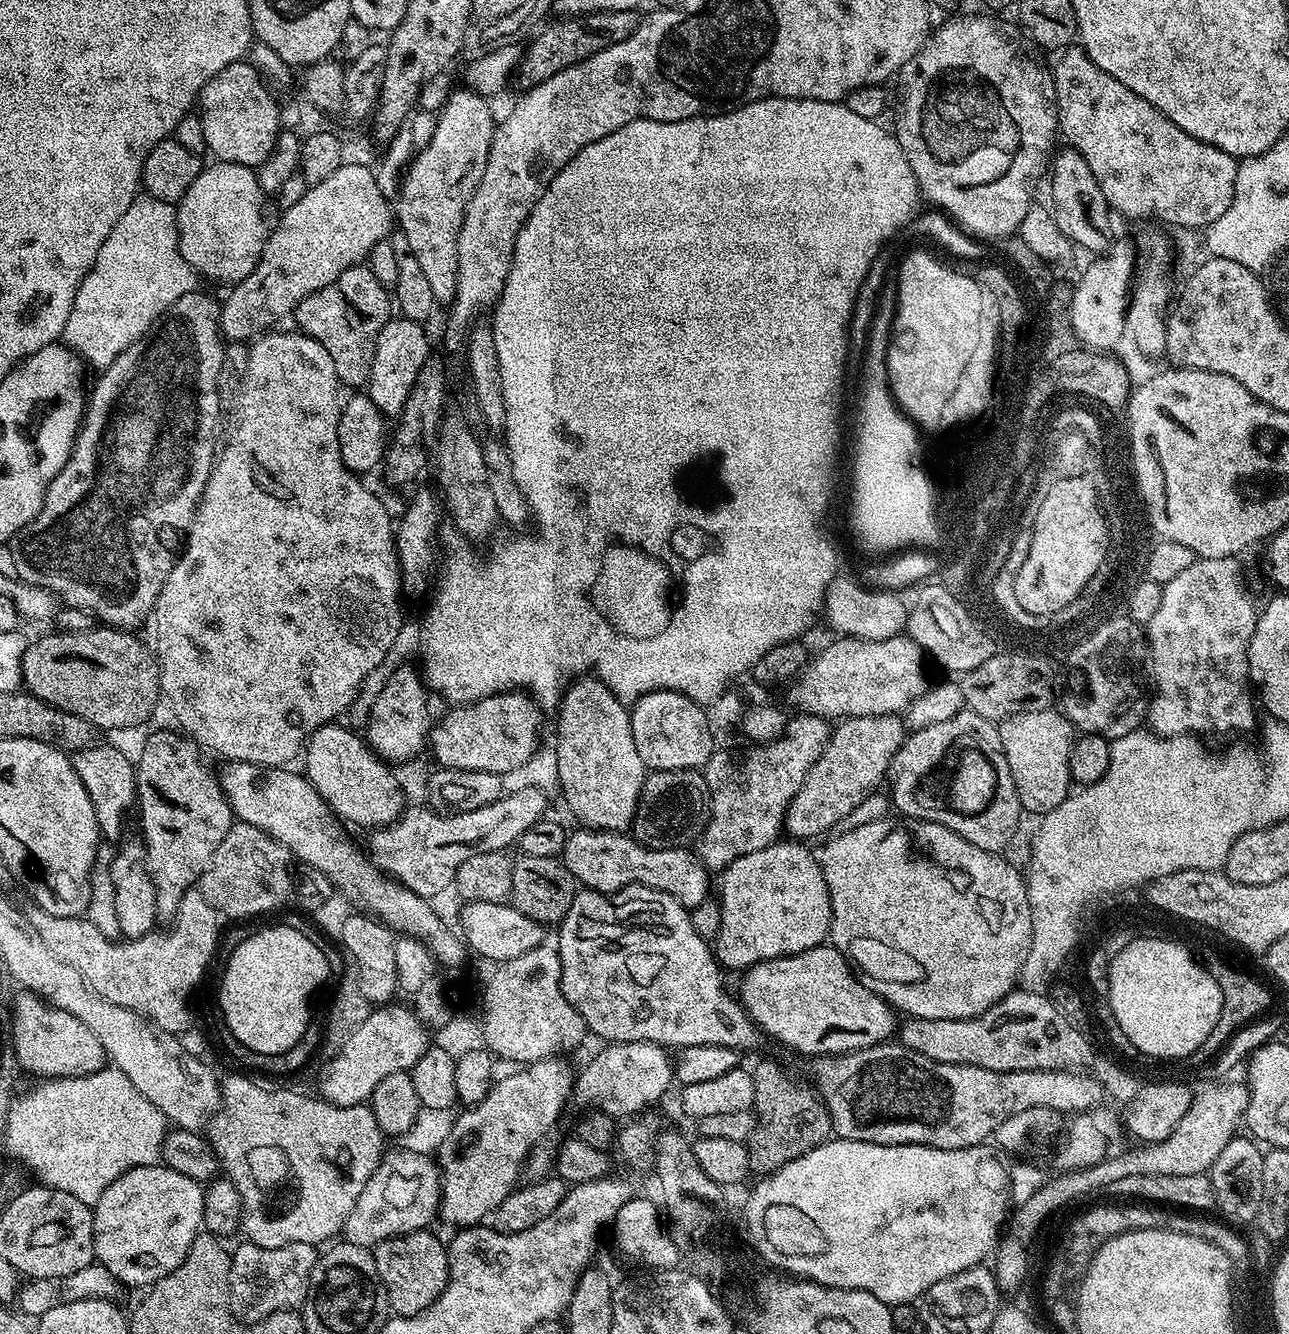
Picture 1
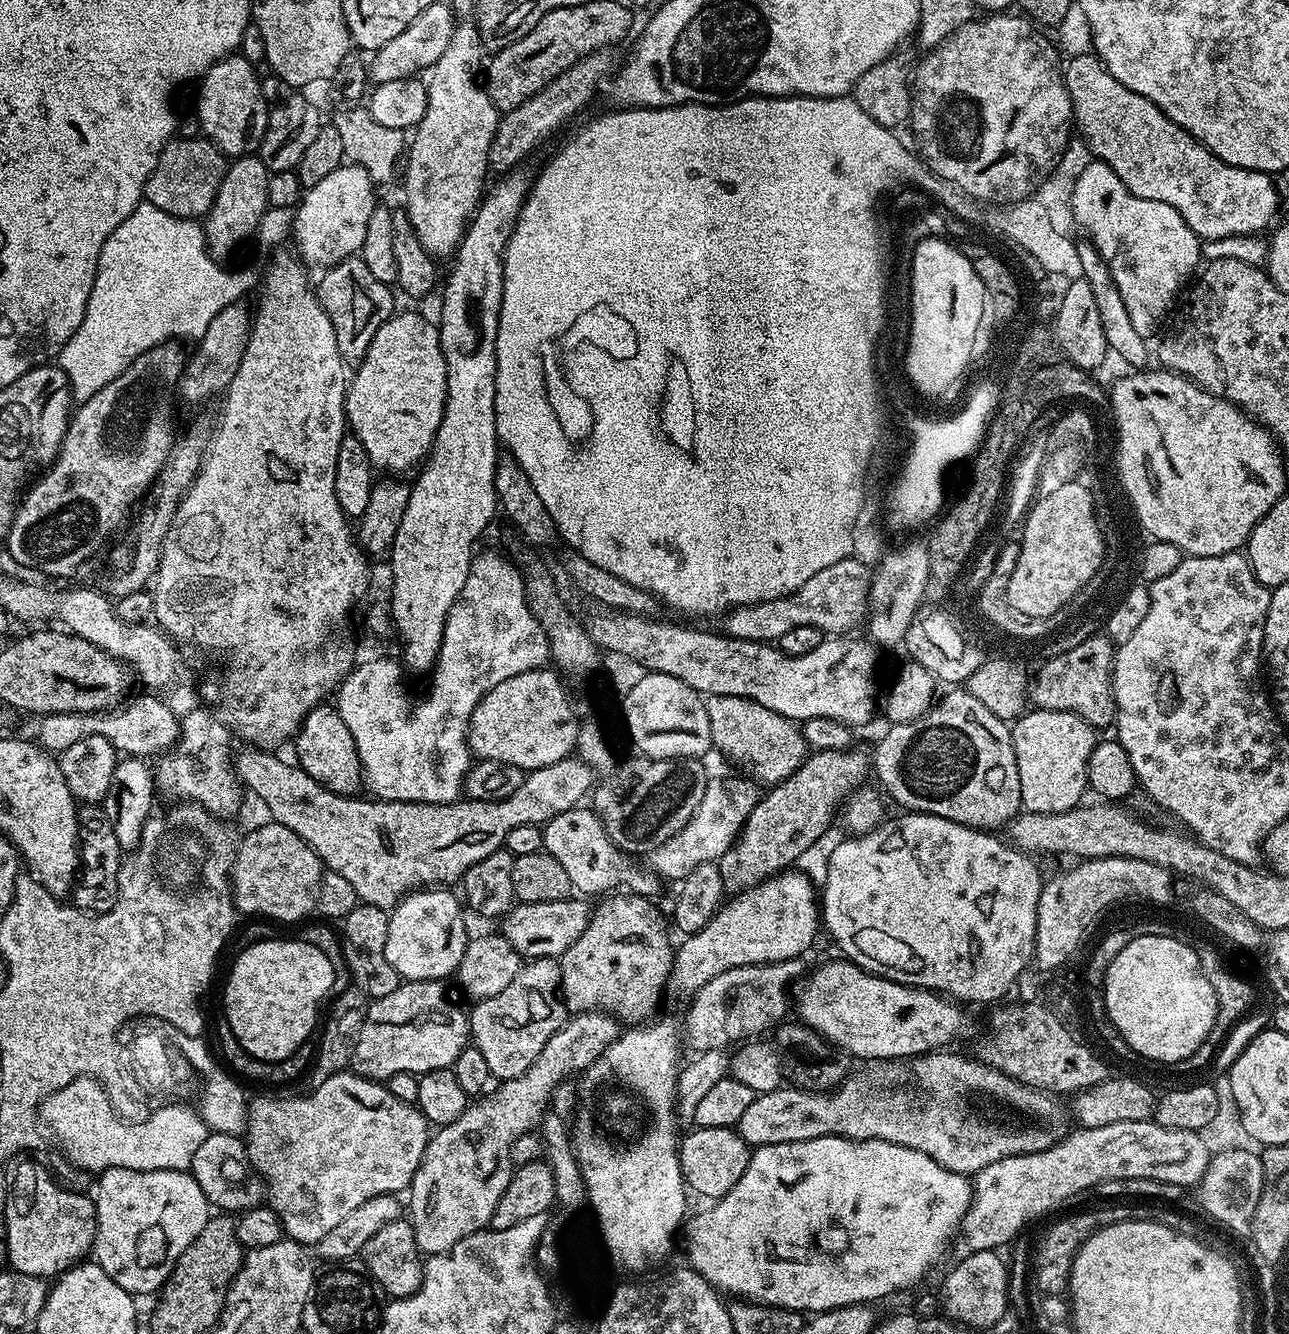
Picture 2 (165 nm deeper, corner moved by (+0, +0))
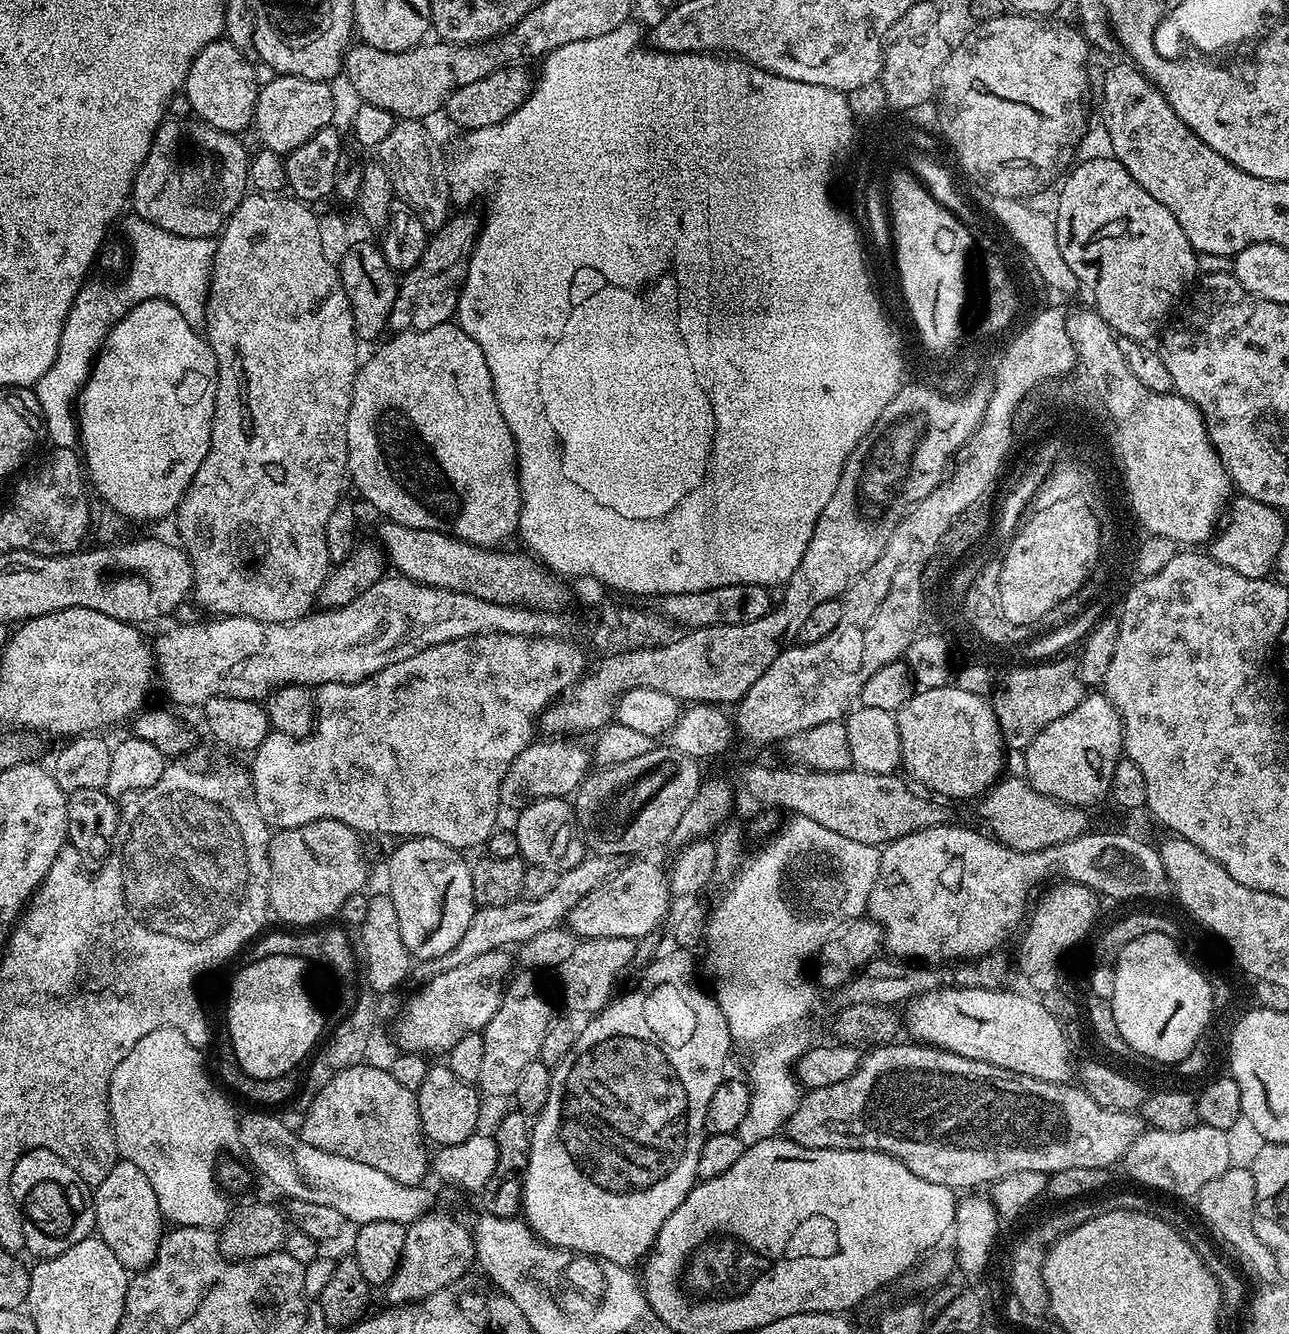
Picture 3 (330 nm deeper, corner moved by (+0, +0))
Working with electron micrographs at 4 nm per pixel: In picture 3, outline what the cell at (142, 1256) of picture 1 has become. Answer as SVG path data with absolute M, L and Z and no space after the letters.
M121 1159L106 1174L106 1178L95 1185L94 1203L96 1223L100 1239L114 1250L118 1262L129 1270L147 1268L156 1256L160 1238L166 1231L166 1221L160 1213L158 1198L154 1198L154 1186L140 1171L132 1167L131 1162Z

